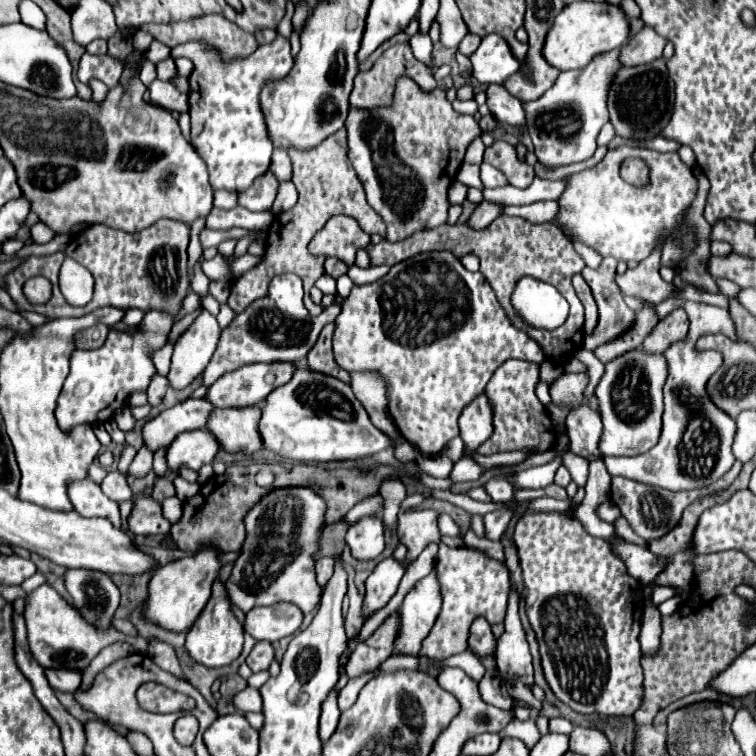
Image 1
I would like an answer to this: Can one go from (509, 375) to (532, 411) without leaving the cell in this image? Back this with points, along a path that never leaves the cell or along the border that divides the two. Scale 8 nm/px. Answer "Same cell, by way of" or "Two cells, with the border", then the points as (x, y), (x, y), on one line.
Same cell, by way of (522, 394)

